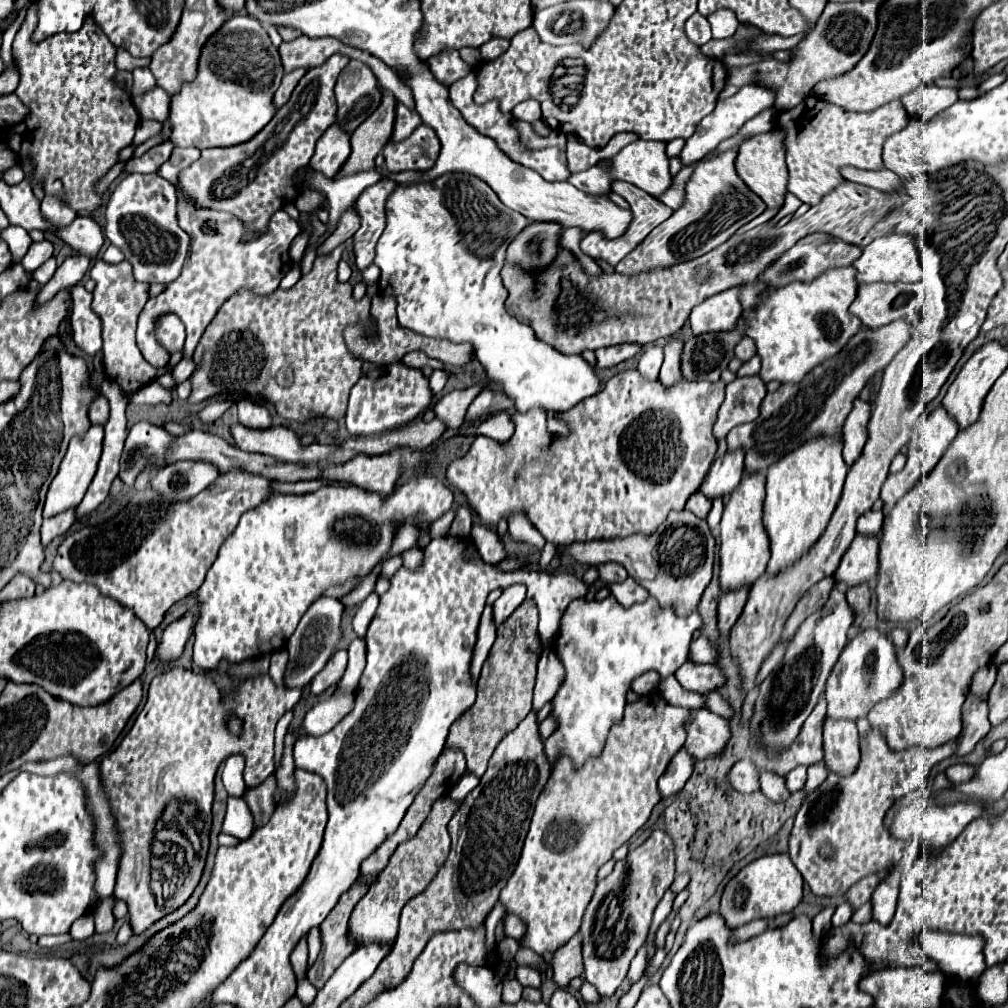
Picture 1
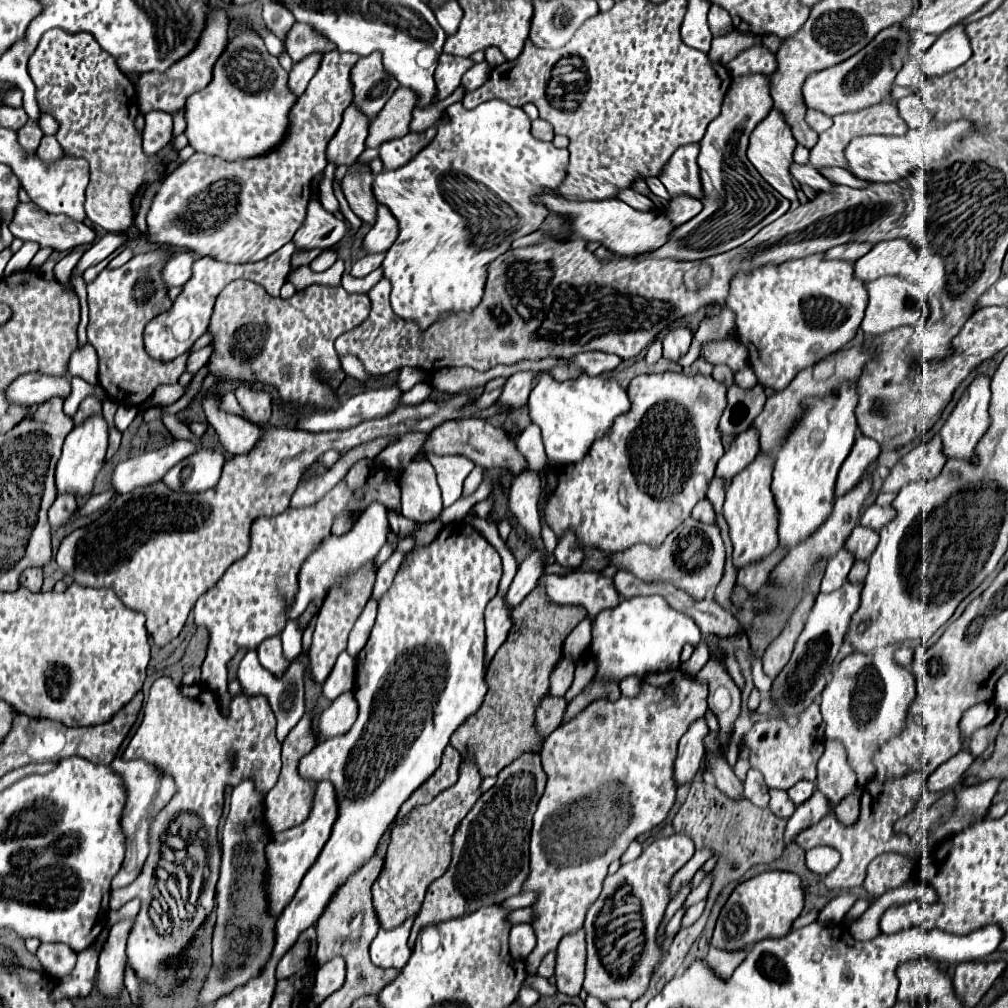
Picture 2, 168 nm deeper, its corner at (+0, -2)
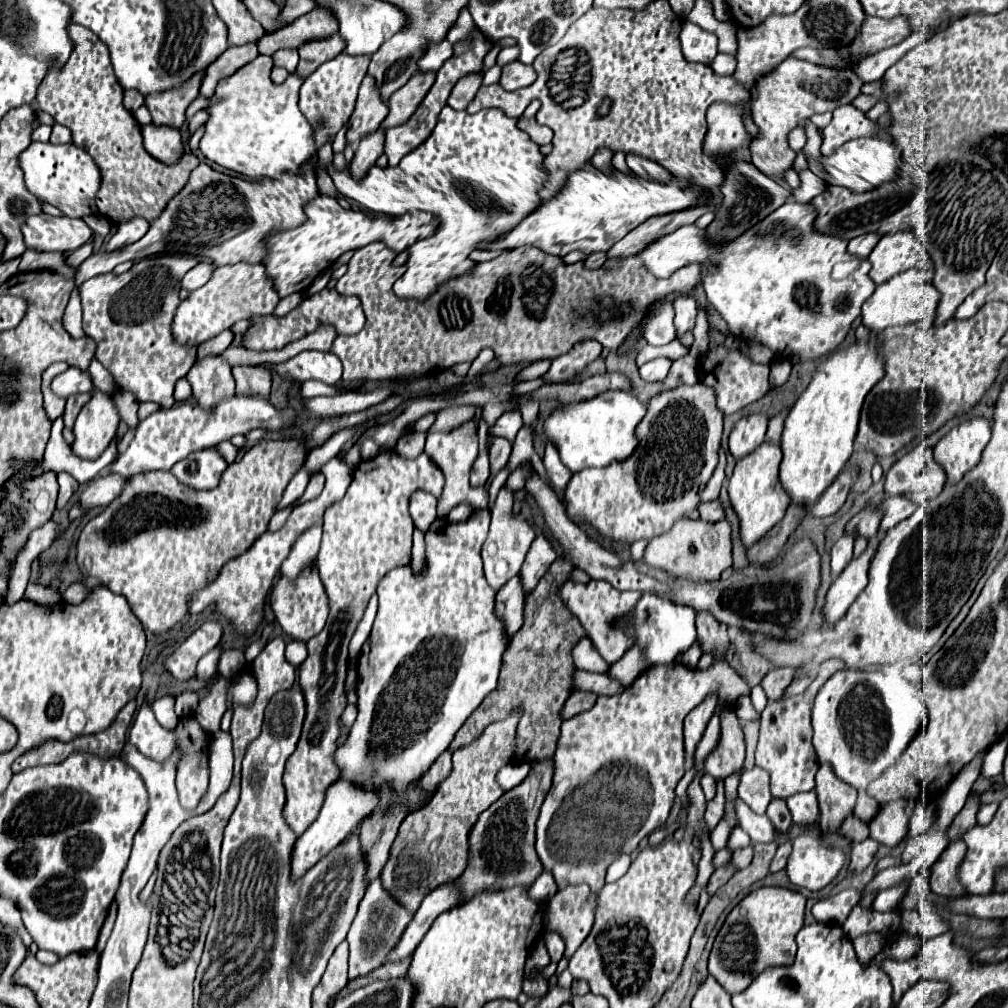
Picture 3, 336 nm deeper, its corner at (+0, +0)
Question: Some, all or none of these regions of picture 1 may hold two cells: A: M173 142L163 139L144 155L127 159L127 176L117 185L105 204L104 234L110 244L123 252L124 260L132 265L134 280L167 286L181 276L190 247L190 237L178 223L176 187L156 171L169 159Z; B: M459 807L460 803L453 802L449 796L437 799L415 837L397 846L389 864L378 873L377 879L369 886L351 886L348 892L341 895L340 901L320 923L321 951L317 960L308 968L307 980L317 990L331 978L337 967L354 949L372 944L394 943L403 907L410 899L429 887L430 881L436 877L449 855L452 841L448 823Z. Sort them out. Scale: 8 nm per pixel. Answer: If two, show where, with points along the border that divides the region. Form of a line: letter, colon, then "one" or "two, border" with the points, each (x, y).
A: two, border (156, 172), (143, 173), (133, 171), (127, 174)
B: two, border (368, 886), (364, 894), (354, 905), (347, 922), (347, 938), (356, 947)

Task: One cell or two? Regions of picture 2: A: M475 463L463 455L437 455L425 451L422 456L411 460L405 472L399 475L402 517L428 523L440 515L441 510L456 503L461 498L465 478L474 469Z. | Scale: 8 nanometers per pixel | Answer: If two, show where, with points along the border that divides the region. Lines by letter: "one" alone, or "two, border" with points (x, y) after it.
A: two, border (422, 455), (432, 466), (435, 473), (441, 504), (444, 507)

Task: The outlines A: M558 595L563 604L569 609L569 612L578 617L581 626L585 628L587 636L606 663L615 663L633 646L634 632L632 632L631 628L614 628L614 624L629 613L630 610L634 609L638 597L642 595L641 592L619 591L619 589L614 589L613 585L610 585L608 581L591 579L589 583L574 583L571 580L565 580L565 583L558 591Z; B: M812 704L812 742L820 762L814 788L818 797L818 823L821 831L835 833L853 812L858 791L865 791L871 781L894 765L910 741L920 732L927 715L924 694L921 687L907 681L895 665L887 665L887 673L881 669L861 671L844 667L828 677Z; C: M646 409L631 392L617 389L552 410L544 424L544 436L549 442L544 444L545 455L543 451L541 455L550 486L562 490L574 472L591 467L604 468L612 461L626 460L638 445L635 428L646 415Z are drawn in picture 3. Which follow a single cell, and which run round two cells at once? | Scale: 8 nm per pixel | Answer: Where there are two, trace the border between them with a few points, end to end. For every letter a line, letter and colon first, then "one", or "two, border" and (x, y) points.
A: one
B: two, border (820, 764), (826, 763), (842, 780), (858, 790)
C: two, border (549, 442), (554, 446), (560, 460), (573, 472)

